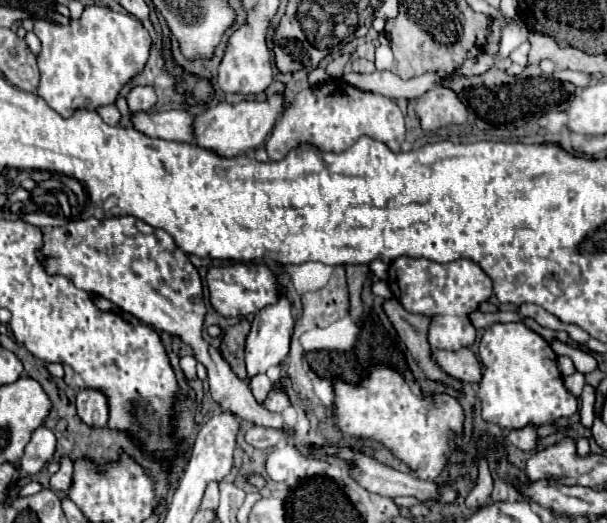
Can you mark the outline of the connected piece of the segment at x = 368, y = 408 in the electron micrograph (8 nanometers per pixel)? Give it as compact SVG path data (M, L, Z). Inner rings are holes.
M387 366L371 368L361 384L335 380L335 400L335 422L345 434L383 442L409 464L421 480L435 480L441 474L453 444L447 430L453 430L457 436L463 434L463 408L457 398L447 394L415 396L401 374ZM421 404L427 408L427 414L421 414Z

